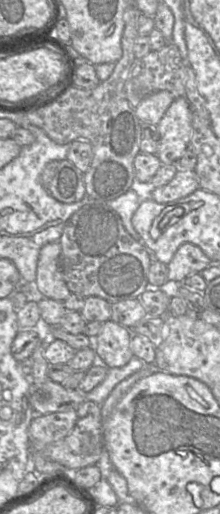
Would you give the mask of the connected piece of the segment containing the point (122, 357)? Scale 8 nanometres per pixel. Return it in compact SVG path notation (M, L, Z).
M112 320L103 323L101 331L93 339L98 362L107 368L118 368L126 365L134 356L131 350L132 333Z

